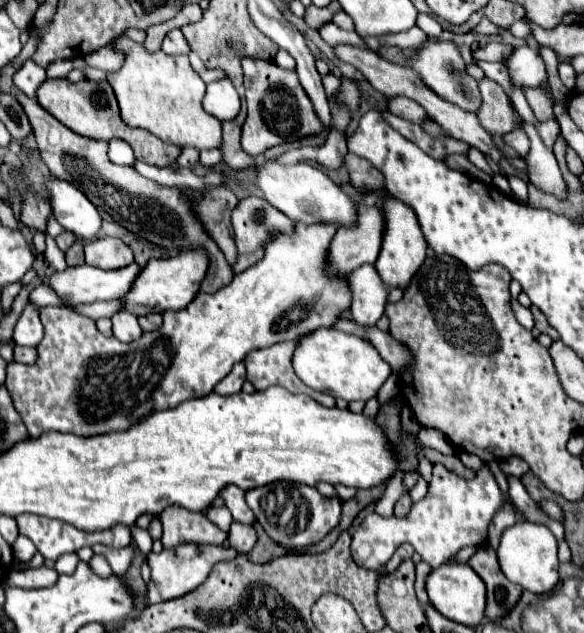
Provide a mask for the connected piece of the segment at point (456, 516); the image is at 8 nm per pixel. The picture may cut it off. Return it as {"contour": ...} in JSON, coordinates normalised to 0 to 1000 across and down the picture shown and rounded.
{"contour":[[[755,731],[741,735],[741,754],[731,773],[731,785],[707,795],[704,807],[693,817],[652,817],[628,814],[622,826],[604,842],[601,877],[611,893],[625,899],[656,899],[673,880],[676,867],[690,858],[711,864],[711,870],[738,896],[765,889],[786,867],[807,861],[827,861],[834,855],[834,836],[848,810],[872,795],[868,782],[851,766],[848,754],[834,738],[817,744],[817,754],[796,760],[762,741]]]}

